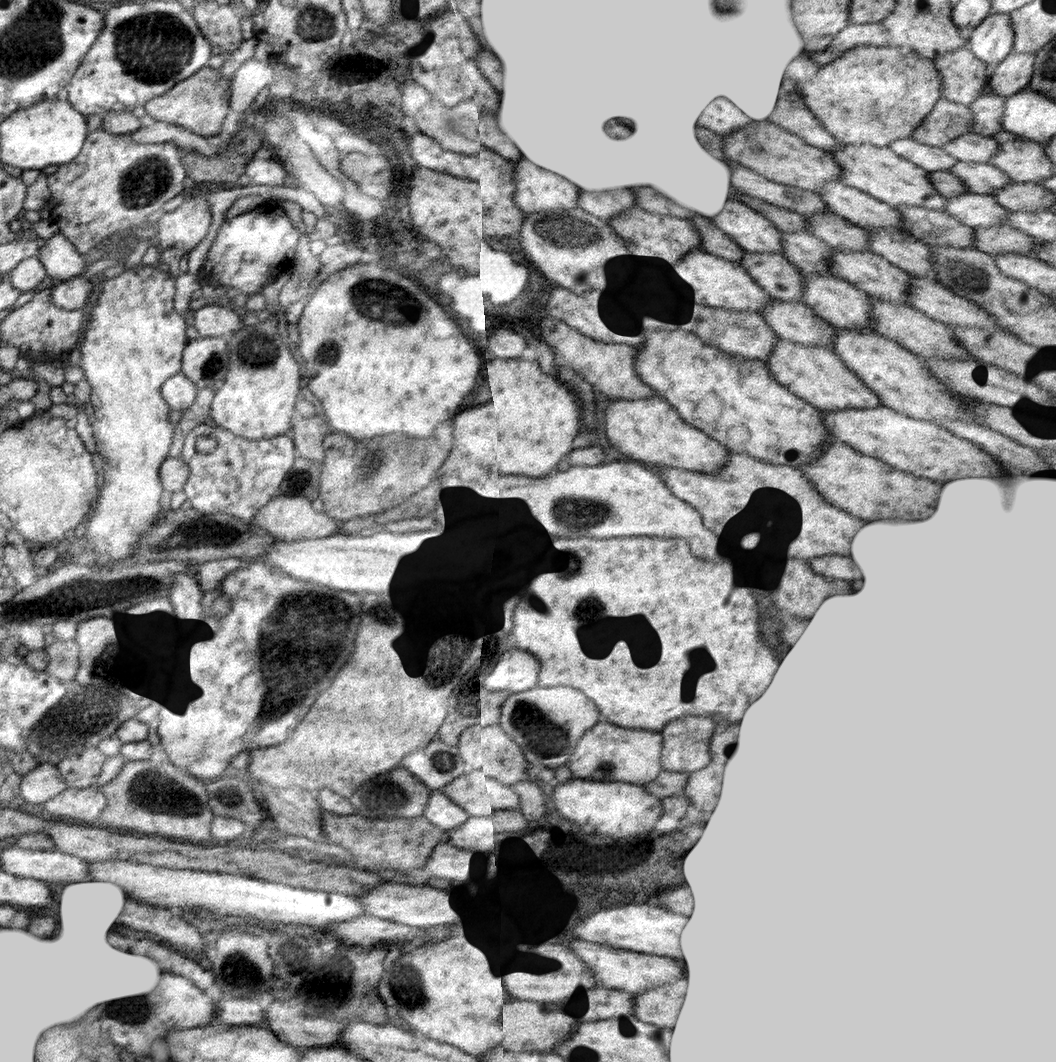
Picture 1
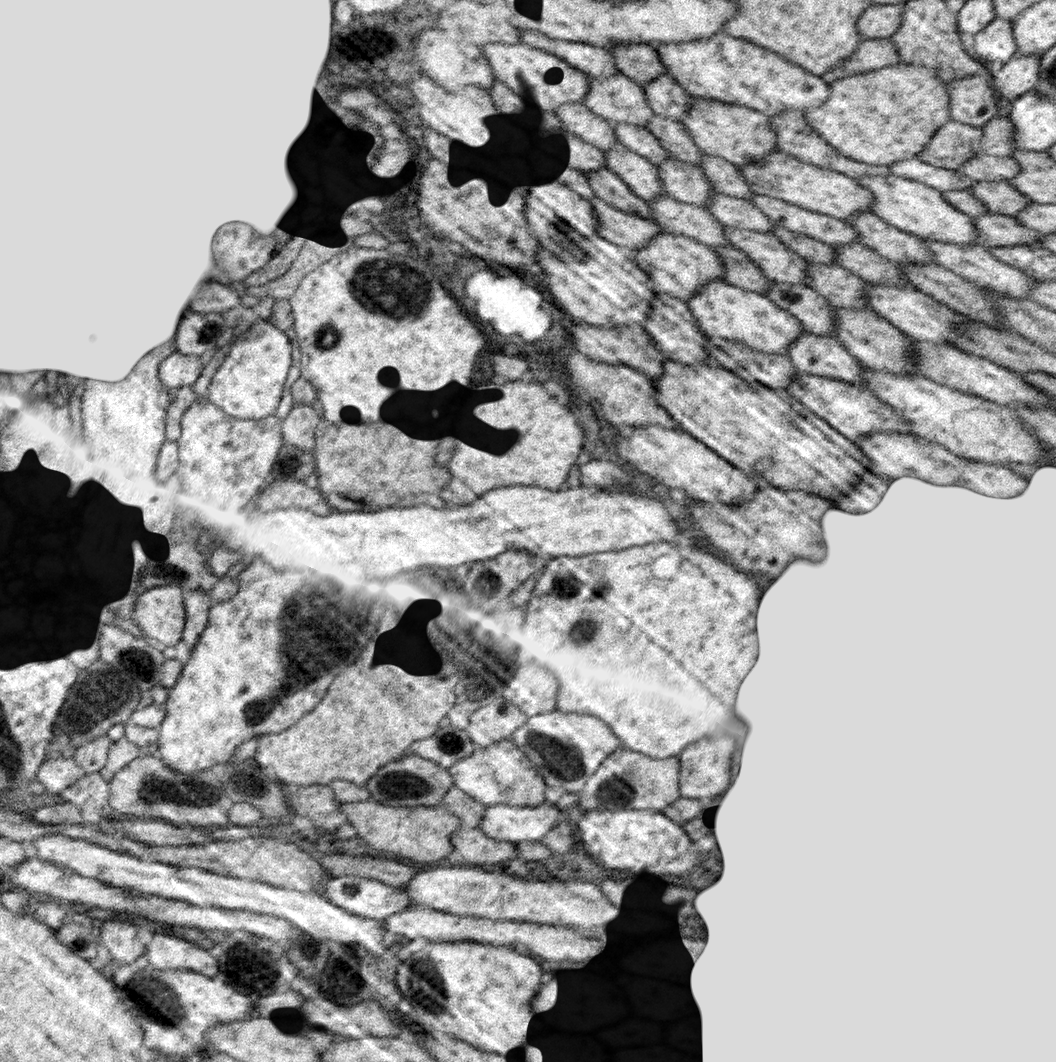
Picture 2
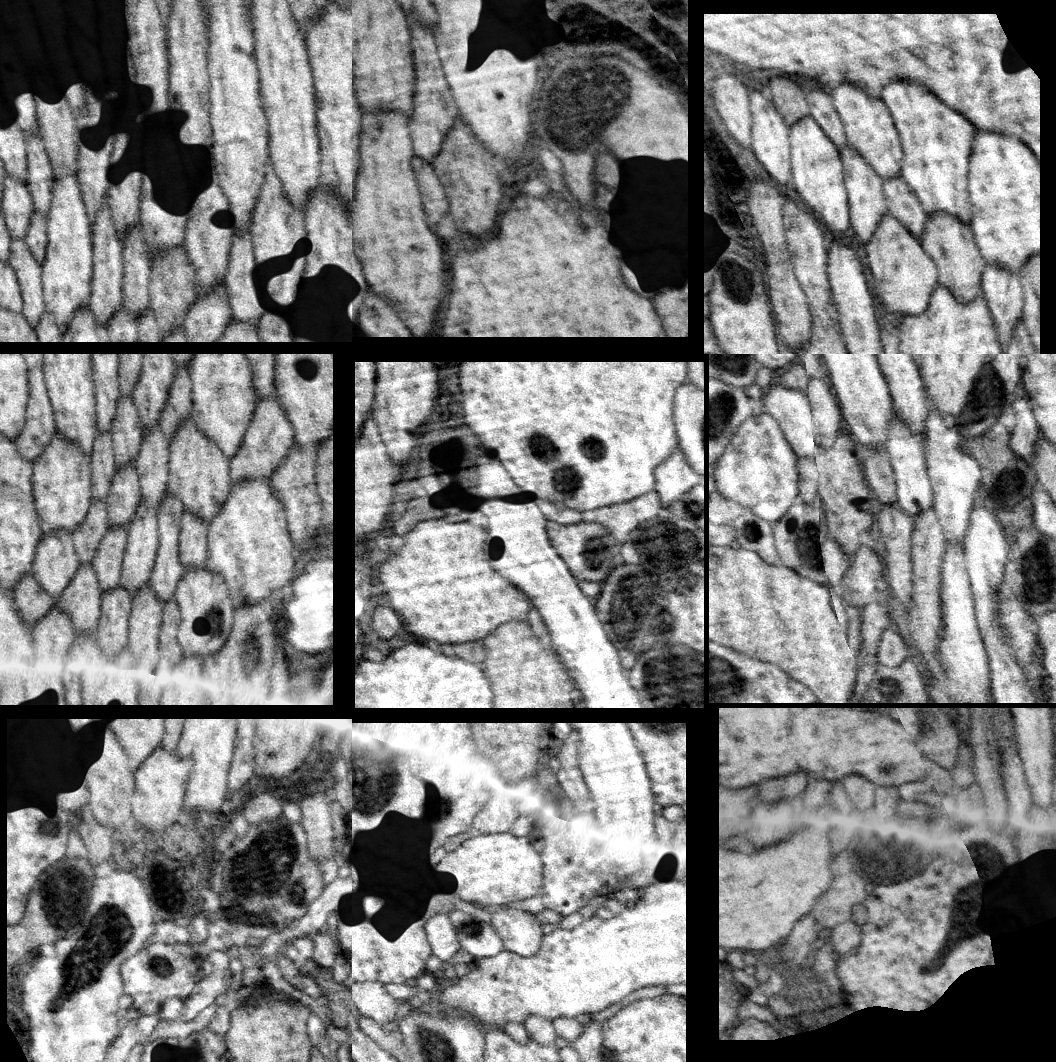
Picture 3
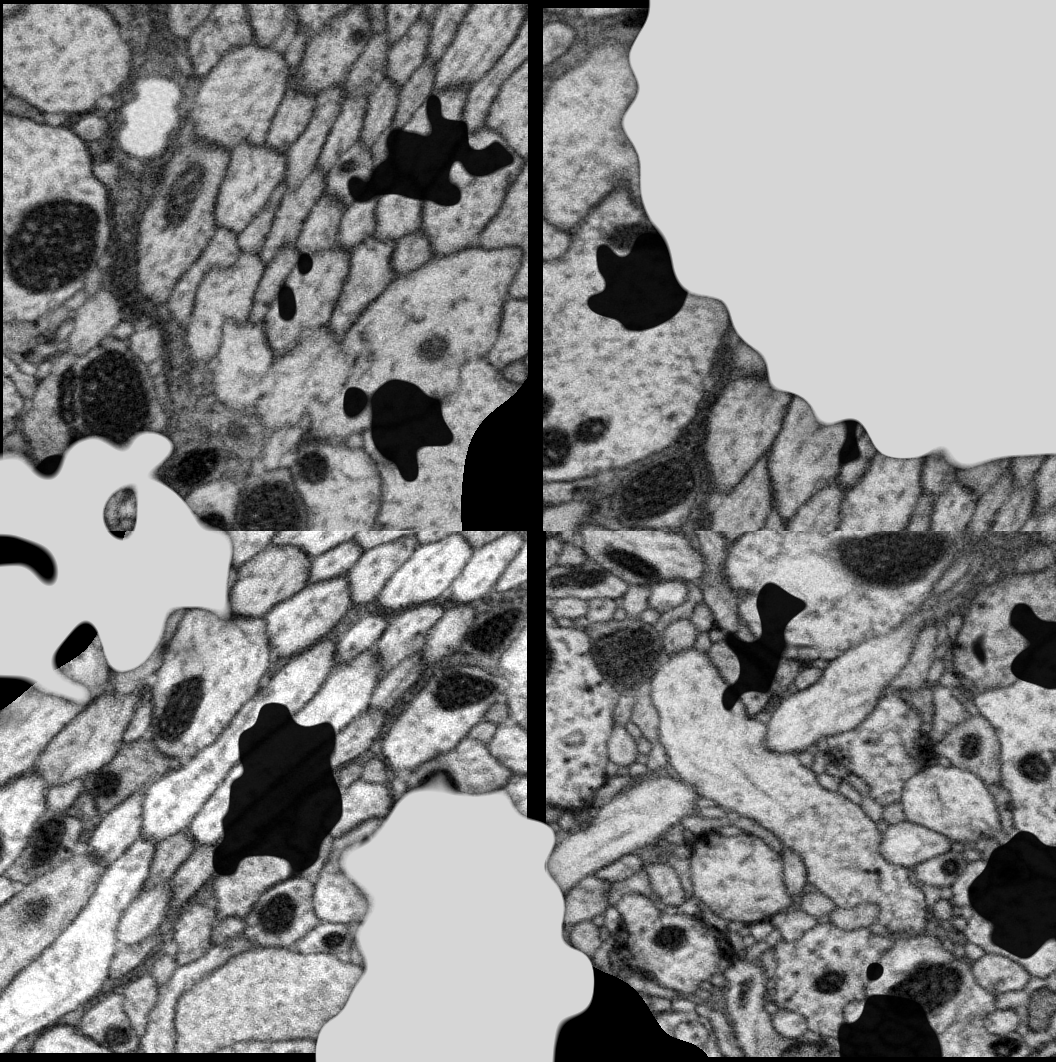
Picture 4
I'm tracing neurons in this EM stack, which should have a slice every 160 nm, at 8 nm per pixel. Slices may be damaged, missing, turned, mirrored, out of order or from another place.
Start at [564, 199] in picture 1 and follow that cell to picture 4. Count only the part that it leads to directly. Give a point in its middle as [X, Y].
[254, 172]

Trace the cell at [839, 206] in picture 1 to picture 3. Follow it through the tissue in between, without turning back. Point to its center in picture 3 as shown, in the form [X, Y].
[107, 297]

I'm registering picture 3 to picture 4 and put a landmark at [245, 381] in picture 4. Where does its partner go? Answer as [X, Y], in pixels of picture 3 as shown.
[154, 777]

